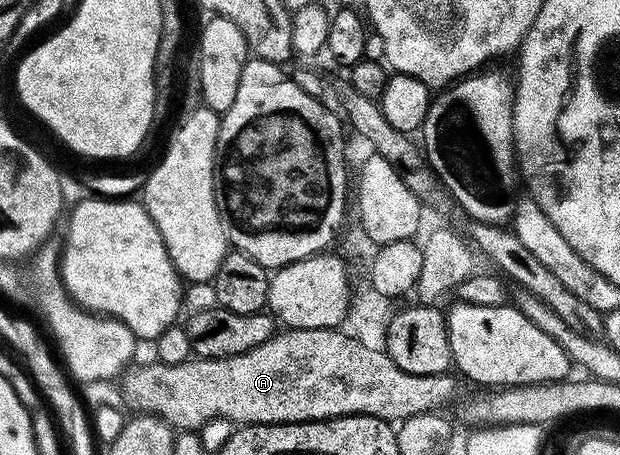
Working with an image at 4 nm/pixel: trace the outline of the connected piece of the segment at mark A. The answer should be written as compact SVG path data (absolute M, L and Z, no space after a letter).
M335 328L322 329L285 329L272 335L264 343L260 343L253 350L242 355L232 355L226 359L190 358L184 363L162 364L154 362L154 365L146 368L133 367L124 376L126 388L134 397L136 410L160 417L167 421L173 429L181 431L197 431L206 422L214 417L226 417L233 424L243 426L246 424L274 425L274 424L300 424L303 421L331 420L334 417L344 416L372 416L389 422L400 422L412 415L441 409L442 405L448 403L456 392L456 382L449 373L442 375L414 375L406 374L390 357L387 351L367 349L361 342L348 336L343 330Z

